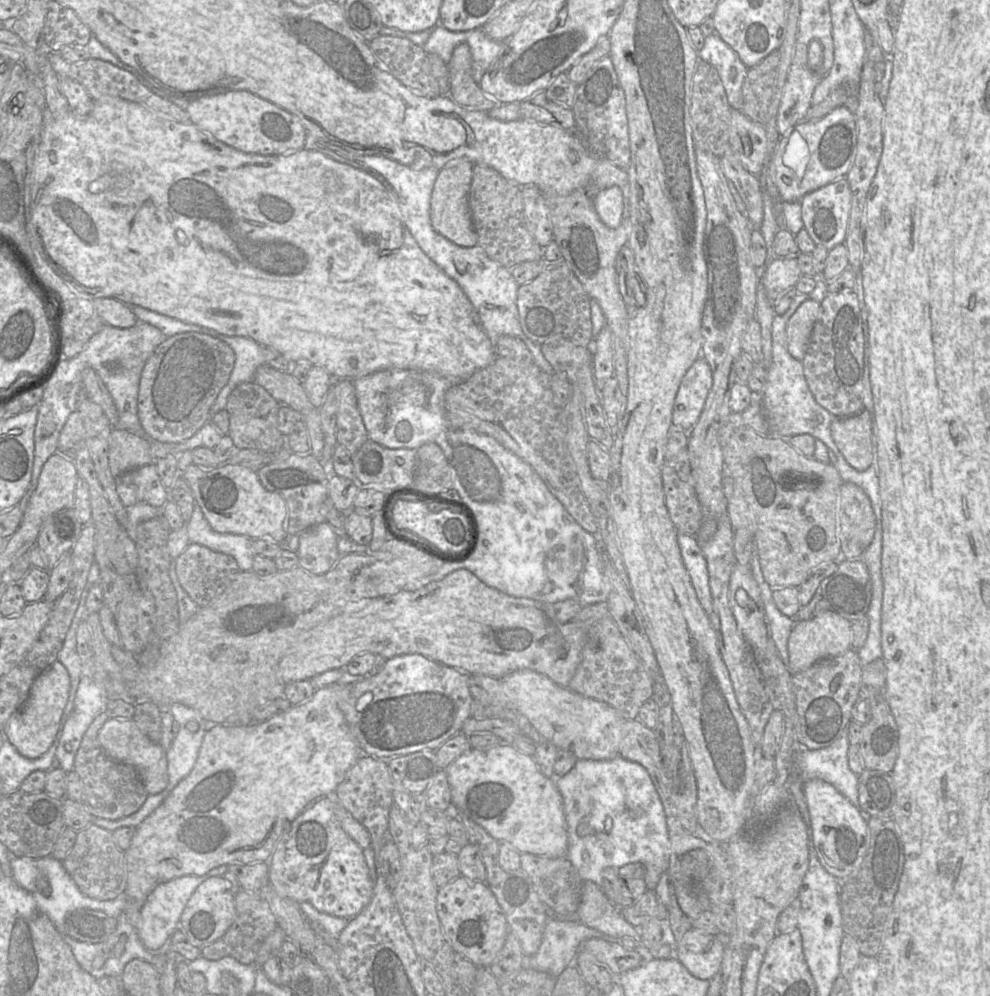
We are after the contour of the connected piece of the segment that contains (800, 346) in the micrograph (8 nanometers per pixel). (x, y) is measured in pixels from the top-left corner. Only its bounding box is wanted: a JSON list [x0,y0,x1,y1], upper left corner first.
[786,299,820,360]

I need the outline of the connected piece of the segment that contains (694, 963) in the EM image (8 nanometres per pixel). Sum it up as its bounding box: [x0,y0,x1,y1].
[674,928,724,980]

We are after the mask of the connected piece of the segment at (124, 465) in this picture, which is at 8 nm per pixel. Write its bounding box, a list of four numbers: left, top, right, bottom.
[109,429,153,477]

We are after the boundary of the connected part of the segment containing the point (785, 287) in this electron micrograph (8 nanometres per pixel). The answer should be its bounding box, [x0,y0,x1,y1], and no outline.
[756,257,801,307]

